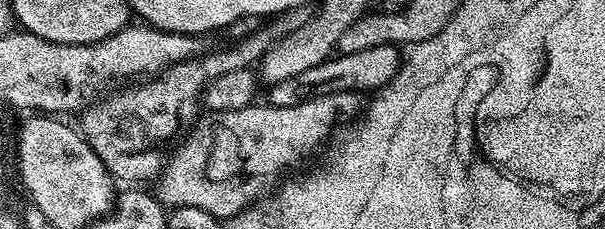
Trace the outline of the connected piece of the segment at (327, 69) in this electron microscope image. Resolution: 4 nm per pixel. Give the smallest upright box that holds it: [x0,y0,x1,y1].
[267,45,402,107]

